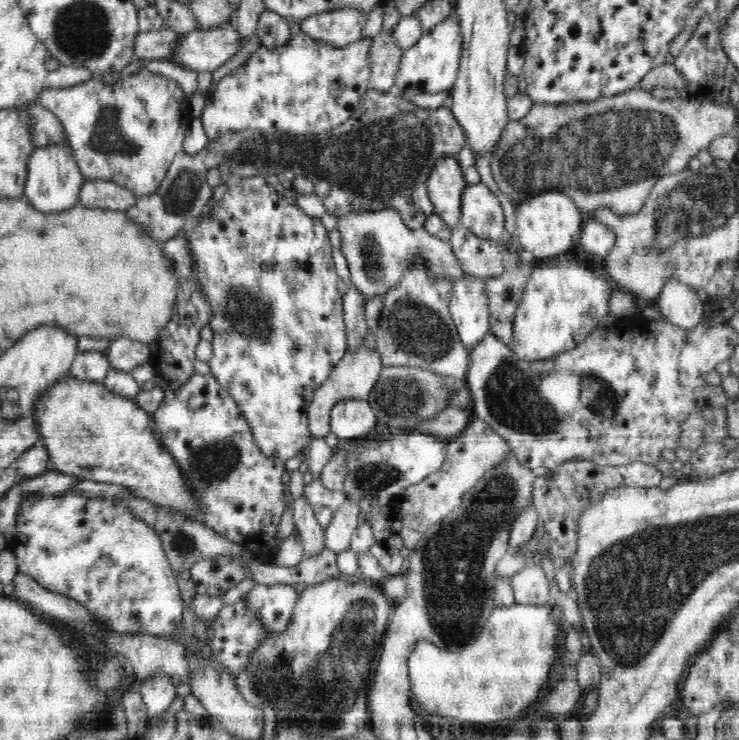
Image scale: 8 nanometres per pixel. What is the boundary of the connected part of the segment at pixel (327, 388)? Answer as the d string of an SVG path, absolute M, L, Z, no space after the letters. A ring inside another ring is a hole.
M362 345L353 351L346 350L342 362L338 362L338 366L334 366L334 370L330 371L329 377L323 384L314 389L313 399L307 410L310 434L313 438L325 437L331 431L330 411L337 402L346 399L367 400L370 391L374 388L374 383L380 378L381 371L384 370L381 361L382 358L377 349L370 350Z

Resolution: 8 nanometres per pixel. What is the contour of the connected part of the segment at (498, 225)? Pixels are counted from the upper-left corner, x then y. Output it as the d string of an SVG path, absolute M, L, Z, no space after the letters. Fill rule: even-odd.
M482 181L466 185L461 196L461 227L482 239L500 241L507 238L499 199Z

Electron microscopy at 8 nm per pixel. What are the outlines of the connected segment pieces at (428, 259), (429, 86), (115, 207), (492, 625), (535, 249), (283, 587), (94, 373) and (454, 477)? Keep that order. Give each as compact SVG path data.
M394 209L346 214L338 218L337 229L341 235L341 251L351 274L351 285L362 293L366 301L398 285L402 275L411 267L411 262L416 259L430 269L432 277L450 277L454 282L465 276L449 240L430 235L423 228L408 229Z
M456 14L448 15L433 29L424 31L408 50L403 51L393 91L408 100L412 94L451 91L457 78L461 56L462 33L459 18Z
M85 179L79 190L79 203L86 208L127 212L138 196L131 190L110 181Z
M552 603L547 605L513 605L506 606L506 608L496 607L490 613L490 618L486 620L486 626L482 628L482 632L478 638L474 638L472 642L467 645L462 646L462 648L457 651L451 651L444 649L440 646L432 645L432 642L418 642L418 645L414 647L414 650L409 654L407 660L408 676L410 681L410 691L412 691L412 697L414 697L414 703L418 703L426 712L430 714L437 714L438 716L448 716L448 718L457 718L460 721L468 721L475 723L488 723L496 720L508 719L511 722L516 719L525 718L528 713L529 708L536 706L536 704L541 702L543 694L542 688L547 687L547 682L552 677L552 672L554 672L555 664L557 663L558 656L558 631L560 626L555 624L552 617Z
M546 192L531 196L525 201L514 205L516 211L516 231L518 231L519 241L525 250L533 252L537 261L546 257L556 257L573 250L577 236L580 234L587 216L580 211L576 203L566 194L561 192Z
M256 584L245 598L247 606L251 607L263 623L264 632L278 634L288 628L299 595L295 588L288 584Z
M88 350L77 354L69 371L72 377L82 381L102 383L110 369L110 362L105 351Z
M474 415L456 440L447 443L446 458L441 469L436 470L424 480L407 486L391 501L393 516L401 520L403 524L400 536L404 541L404 547L410 551L416 550L416 544L421 541L429 526L440 522L447 514L450 514L461 501L462 495L468 492L475 482L478 482L484 472L507 459L510 453L512 450L507 440L494 432L487 422Z

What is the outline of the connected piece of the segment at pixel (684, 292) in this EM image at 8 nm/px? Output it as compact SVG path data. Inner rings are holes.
M676 277L669 278L655 304L660 309L662 318L684 331L693 329L704 316L703 303L696 289L680 283Z

